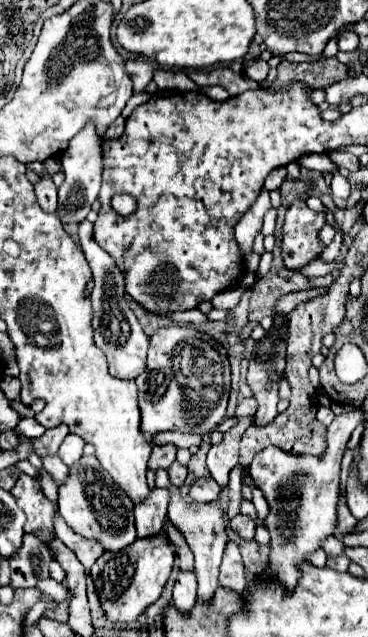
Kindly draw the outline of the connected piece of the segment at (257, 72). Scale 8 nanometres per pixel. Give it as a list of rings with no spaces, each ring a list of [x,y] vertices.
[[[250,58],[246,64],[244,64],[244,74],[250,78],[250,80],[264,80],[266,74],[268,74],[268,64],[262,60],[262,58]]]

